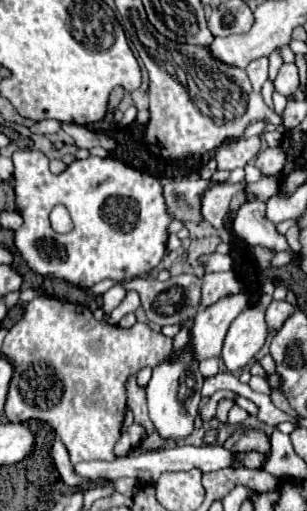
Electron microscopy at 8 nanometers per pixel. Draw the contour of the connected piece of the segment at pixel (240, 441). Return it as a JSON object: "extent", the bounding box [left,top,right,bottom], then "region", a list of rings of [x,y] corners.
{"extent":[222,427,270,463],"region":[[[236,427],[232,435],[224,441],[222,445],[230,453],[248,453],[248,451],[258,451],[264,455],[264,463],[270,457],[270,437],[260,431],[260,429],[242,429]]]}

